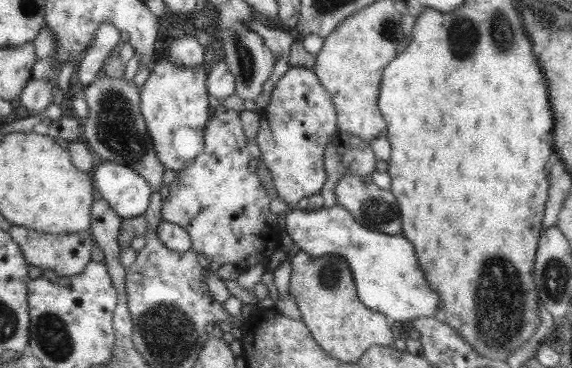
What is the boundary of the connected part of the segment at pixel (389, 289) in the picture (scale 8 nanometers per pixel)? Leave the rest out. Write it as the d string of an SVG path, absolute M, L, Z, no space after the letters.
M338 204L312 211L296 207L287 213L285 228L287 242L295 243L306 254L316 258L339 255L345 259L352 271L358 298L372 311L381 312L394 321L437 317L438 294L426 283L412 245L404 237L370 231Z

